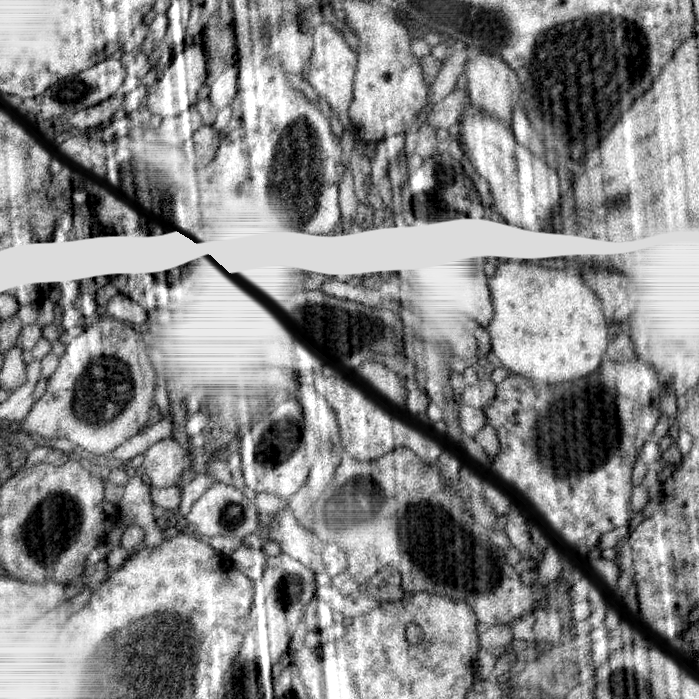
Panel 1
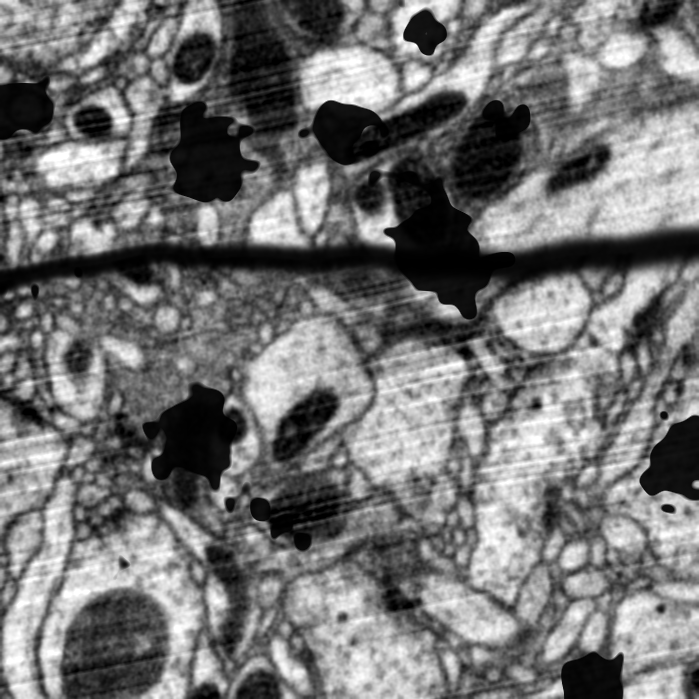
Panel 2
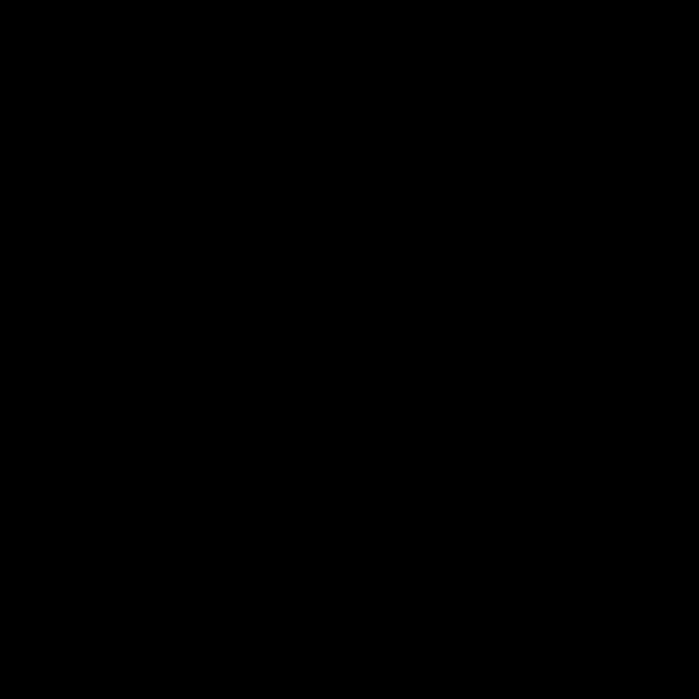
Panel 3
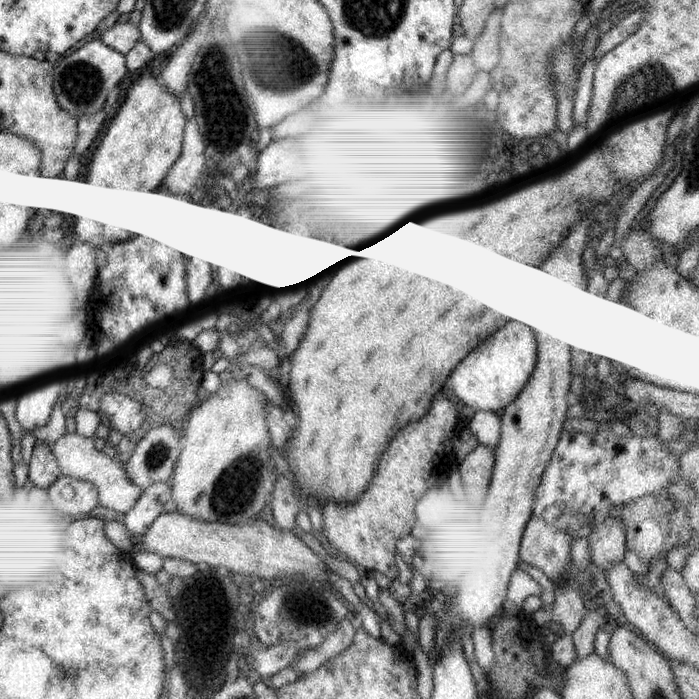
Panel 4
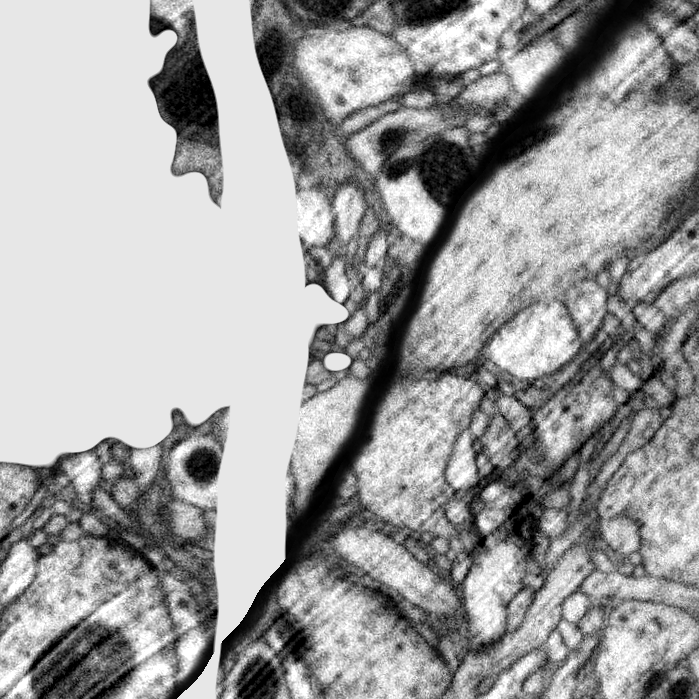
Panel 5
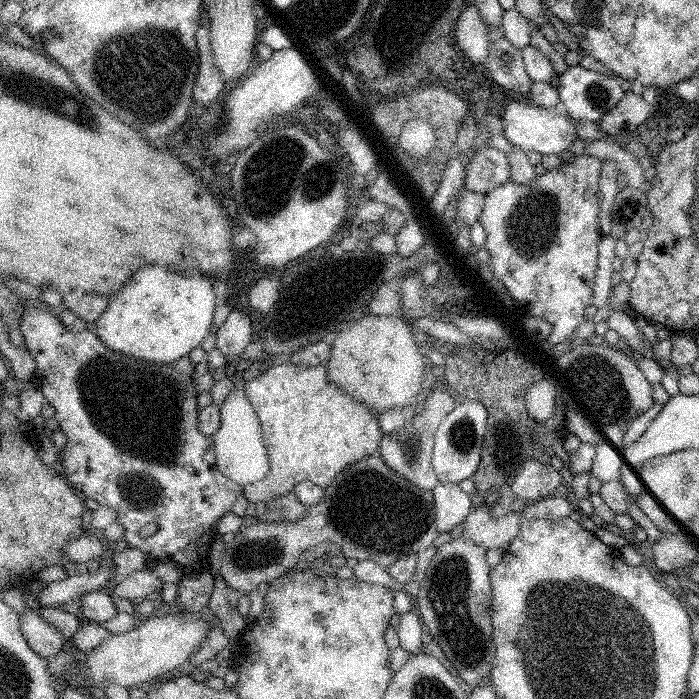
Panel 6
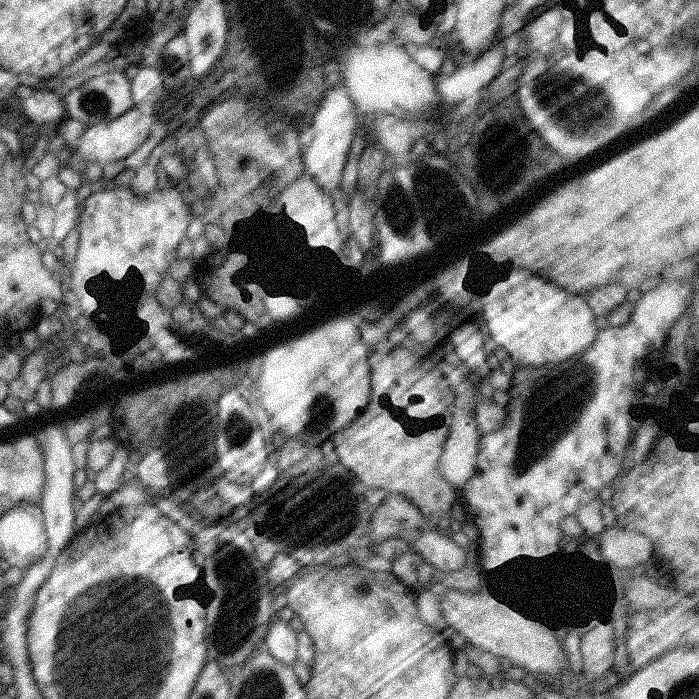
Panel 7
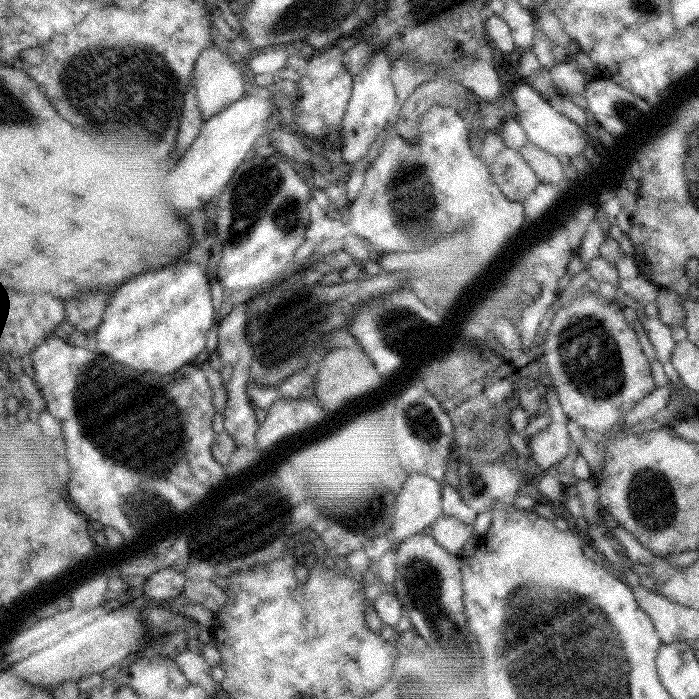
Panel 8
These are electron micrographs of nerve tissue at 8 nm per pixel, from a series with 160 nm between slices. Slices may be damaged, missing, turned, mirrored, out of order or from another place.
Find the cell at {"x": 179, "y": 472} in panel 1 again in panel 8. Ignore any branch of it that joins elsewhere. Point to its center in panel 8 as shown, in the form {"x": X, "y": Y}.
{"x": 547, "y": 447}

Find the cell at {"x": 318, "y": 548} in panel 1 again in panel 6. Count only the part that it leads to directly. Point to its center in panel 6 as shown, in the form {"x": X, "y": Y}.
{"x": 452, "y": 506}

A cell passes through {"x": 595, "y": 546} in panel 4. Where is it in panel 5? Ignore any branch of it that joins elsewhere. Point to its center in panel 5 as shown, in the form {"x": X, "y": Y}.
{"x": 621, "y": 534}

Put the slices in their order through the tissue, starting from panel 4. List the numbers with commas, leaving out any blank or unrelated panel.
4, 5, 2, 7, 6, 8, 1

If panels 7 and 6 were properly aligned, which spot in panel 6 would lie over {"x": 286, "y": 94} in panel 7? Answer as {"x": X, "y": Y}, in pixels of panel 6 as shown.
{"x": 392, "y": 106}

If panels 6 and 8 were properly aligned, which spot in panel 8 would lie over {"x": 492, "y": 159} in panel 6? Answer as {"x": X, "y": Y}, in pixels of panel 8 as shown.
{"x": 533, "y": 167}

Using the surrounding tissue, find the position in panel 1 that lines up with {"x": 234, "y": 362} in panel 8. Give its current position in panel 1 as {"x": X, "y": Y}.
{"x": 461, "y": 377}

